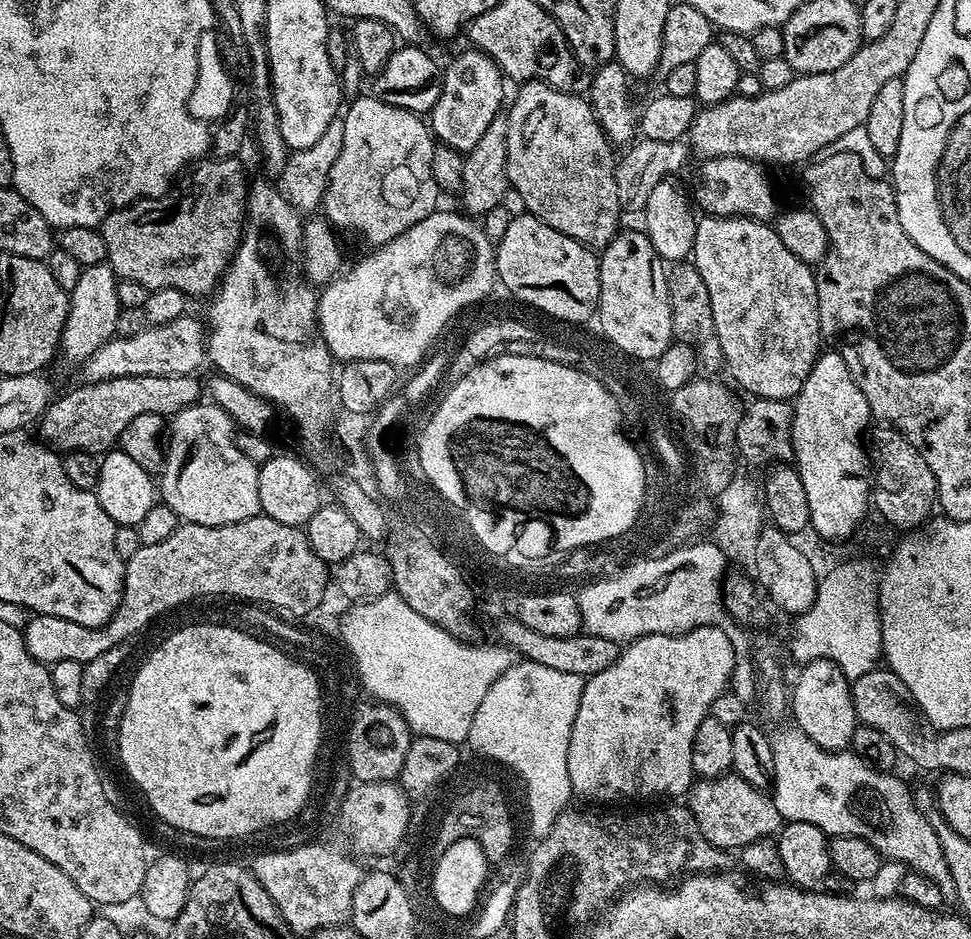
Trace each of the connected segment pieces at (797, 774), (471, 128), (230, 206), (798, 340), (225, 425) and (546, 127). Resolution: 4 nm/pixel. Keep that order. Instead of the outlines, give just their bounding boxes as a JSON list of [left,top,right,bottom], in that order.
[[770,726,954,897],[430,46,506,154],[98,158,250,297],[690,214,822,401],[158,402,261,526],[506,80,622,250]]

